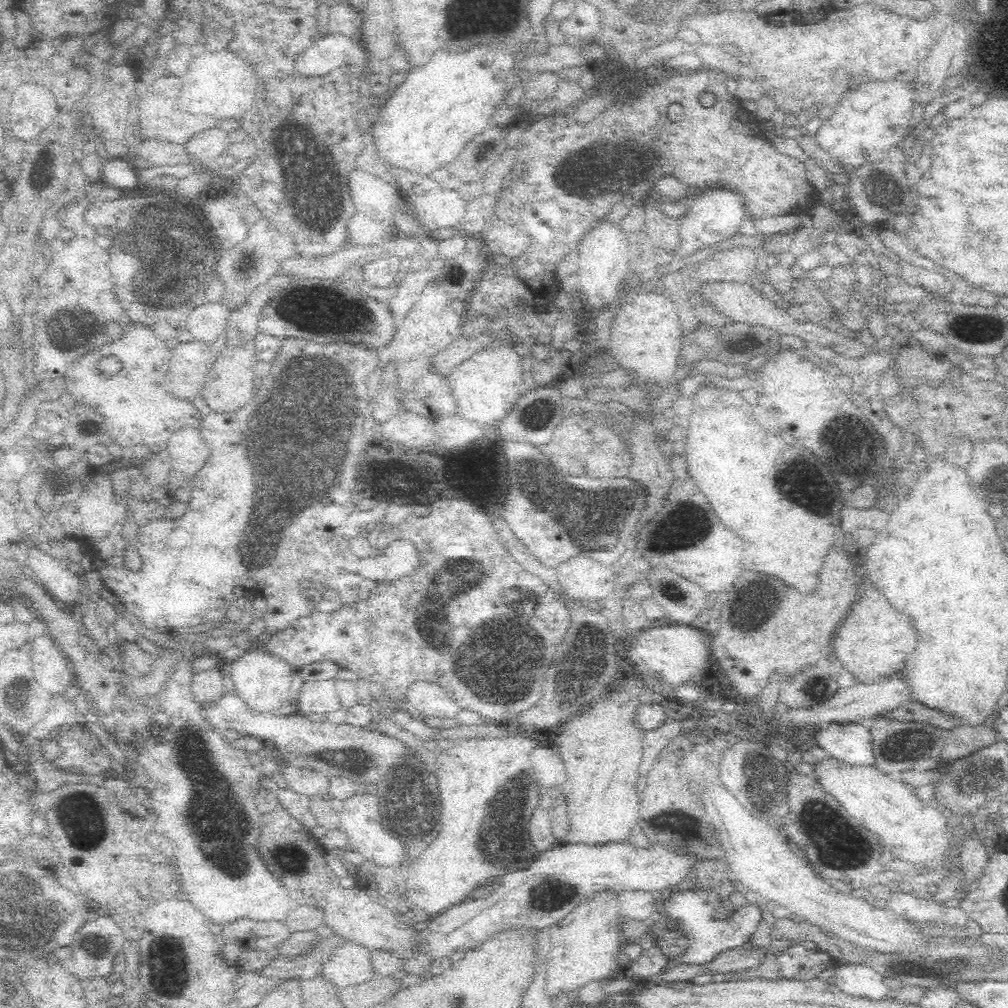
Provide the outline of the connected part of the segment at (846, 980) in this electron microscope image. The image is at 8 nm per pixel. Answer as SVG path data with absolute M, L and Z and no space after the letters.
M837 963L835 967L832 980L842 992L876 1002L891 997L892 990L886 985L885 977L872 967Z

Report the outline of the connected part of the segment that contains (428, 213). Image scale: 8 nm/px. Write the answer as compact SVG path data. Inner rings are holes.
M412 178L412 190L408 194L408 204L416 210L418 218L432 230L458 226L462 214L466 212L466 200L452 190L442 190L430 178Z

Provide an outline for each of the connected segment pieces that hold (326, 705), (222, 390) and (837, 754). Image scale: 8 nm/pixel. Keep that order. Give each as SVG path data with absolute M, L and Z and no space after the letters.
M334 680L311 681L304 683L300 694L300 710L304 714L326 714L334 712L338 704L336 698L337 682Z
M244 342L244 344L230 344L228 348L224 348L216 362L210 368L210 380L202 390L204 400L208 402L208 406L212 410L220 410L220 412L228 412L228 410L236 410L244 404L248 404L248 396L252 396L252 380L256 378L252 366L256 364L256 344L252 342Z
M830 725L826 730L814 734L818 734L818 742L814 744L830 753L833 759L868 768L878 762L874 755L873 734L866 725Z

